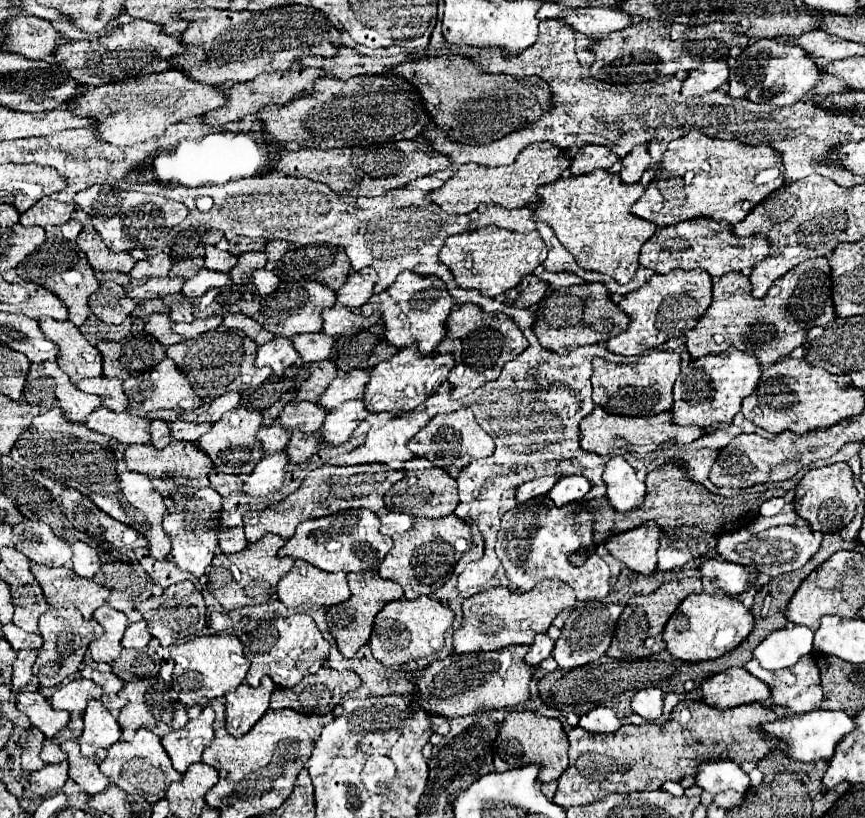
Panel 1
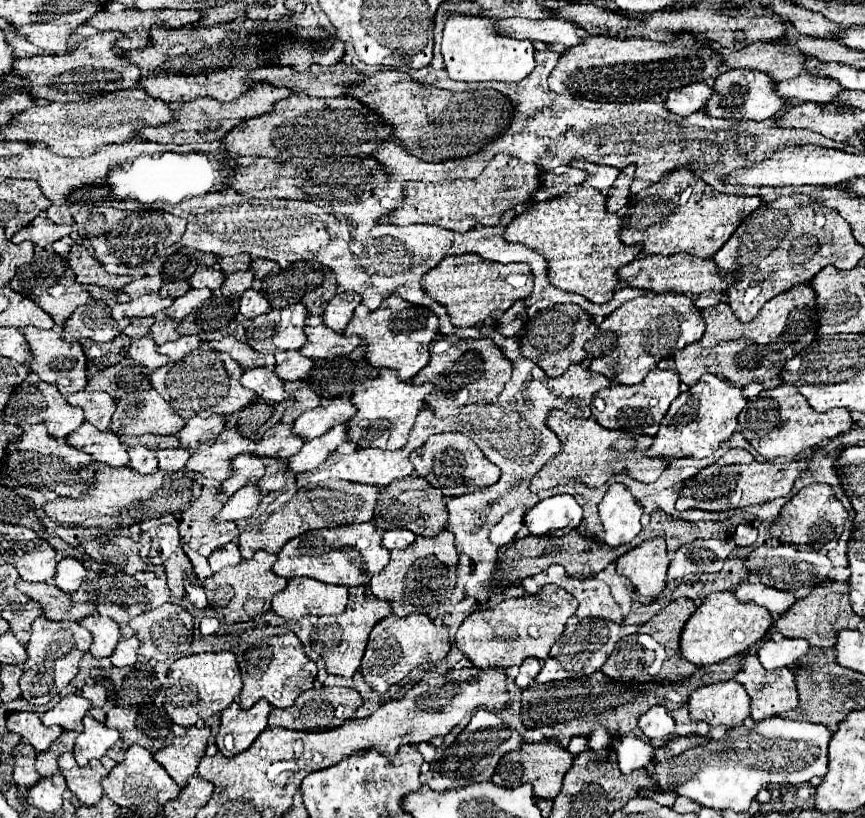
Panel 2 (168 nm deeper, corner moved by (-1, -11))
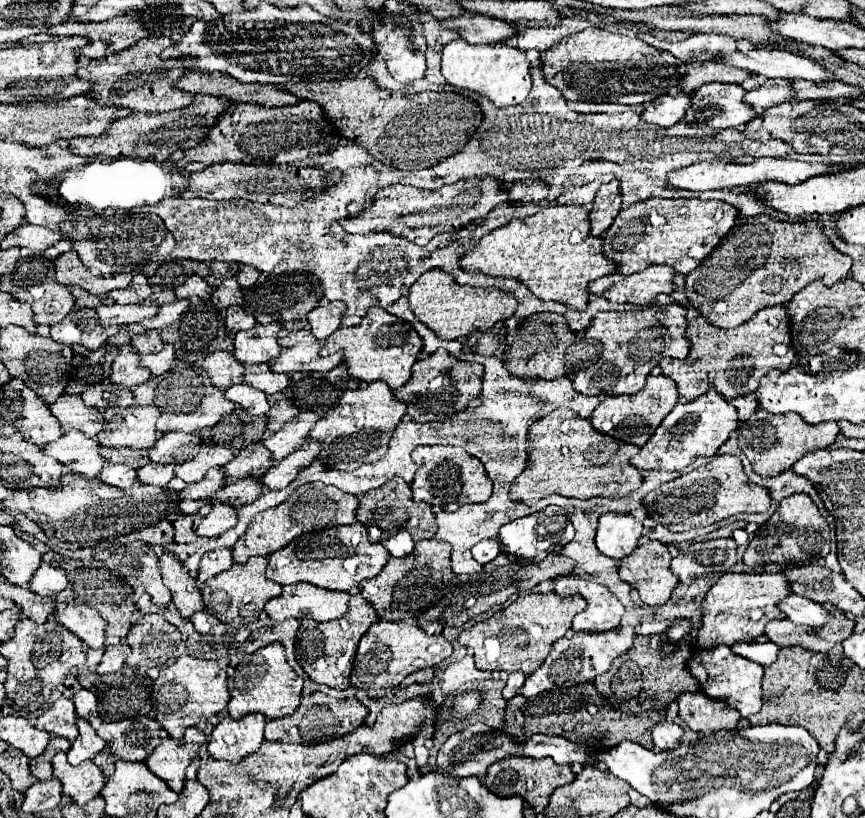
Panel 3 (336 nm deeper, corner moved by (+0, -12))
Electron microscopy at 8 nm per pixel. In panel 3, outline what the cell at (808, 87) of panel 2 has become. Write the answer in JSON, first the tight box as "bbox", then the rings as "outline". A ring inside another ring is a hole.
{"bbox":[747,79,795,111],"outline":[[[767,79],[765,83],[761,83],[757,89],[751,89],[747,93],[747,103],[755,105],[757,111],[775,107],[779,103],[791,101],[795,99],[795,89],[791,81],[775,81],[775,79]]]}

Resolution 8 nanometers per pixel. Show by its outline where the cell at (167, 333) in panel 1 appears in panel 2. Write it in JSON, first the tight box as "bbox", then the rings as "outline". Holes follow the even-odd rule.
{"bbox":[128,336,170,370],"outline":[[[150,336],[136,338],[136,340],[132,340],[132,344],[128,348],[128,358],[132,358],[140,366],[146,366],[148,370],[156,370],[156,368],[170,362],[166,356],[160,356],[156,352],[156,348],[158,346],[154,344],[154,340]]]}

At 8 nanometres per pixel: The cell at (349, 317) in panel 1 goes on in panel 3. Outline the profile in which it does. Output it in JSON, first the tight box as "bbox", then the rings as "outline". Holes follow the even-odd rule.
{"bbox":[271,329,343,373],"outline":[[[309,329],[291,331],[289,335],[281,337],[279,341],[283,345],[283,353],[275,363],[271,365],[271,371],[277,373],[295,373],[295,371],[331,371],[333,365],[343,361],[343,353],[333,353],[327,357],[321,357],[321,341],[315,339],[315,335]]]}

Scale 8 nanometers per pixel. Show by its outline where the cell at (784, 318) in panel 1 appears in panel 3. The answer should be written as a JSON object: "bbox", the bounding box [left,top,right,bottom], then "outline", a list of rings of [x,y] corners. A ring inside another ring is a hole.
{"bbox":[659,305,795,401],"outline":[[[775,305],[775,307],[767,307],[761,309],[759,313],[755,313],[745,325],[739,325],[735,329],[721,329],[709,323],[707,317],[699,315],[693,321],[689,321],[687,327],[687,337],[691,339],[691,353],[681,361],[681,359],[663,359],[659,363],[663,375],[671,377],[677,383],[677,391],[683,399],[693,401],[697,395],[703,395],[703,391],[707,391],[707,385],[713,383],[715,389],[729,401],[737,395],[745,395],[751,393],[759,387],[761,377],[767,375],[769,369],[787,369],[789,365],[795,363],[795,347],[791,345],[791,317],[787,313],[789,309],[785,305]]]}

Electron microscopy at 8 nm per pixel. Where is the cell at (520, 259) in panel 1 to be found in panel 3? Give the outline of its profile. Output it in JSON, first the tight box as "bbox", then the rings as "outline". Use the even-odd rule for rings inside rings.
{"bbox":[409,269,519,339],"outline":[[[431,269],[425,271],[409,289],[409,305],[413,309],[413,313],[425,323],[429,325],[441,339],[459,339],[467,333],[471,333],[473,329],[489,329],[493,327],[497,321],[509,319],[519,301],[515,299],[515,295],[511,291],[501,291],[495,287],[471,287],[471,285],[461,285],[457,283],[449,273],[445,273],[443,269]]]}

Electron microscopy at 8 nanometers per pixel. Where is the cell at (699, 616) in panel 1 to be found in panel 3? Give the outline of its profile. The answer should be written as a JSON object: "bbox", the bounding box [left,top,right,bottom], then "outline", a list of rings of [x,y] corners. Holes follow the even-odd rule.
{"bbox":[697,573,789,649],"outline":[[[723,573],[703,599],[703,623],[697,629],[697,647],[715,649],[717,645],[751,643],[763,635],[765,625],[773,619],[783,619],[777,603],[789,595],[789,585],[781,575],[769,573]]]}

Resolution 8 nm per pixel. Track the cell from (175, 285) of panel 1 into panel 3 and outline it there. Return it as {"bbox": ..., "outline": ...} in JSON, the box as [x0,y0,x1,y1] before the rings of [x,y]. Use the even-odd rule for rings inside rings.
{"bbox":[97,303,159,325],"outline":[[[137,303],[137,305],[99,305],[97,313],[99,313],[99,321],[103,321],[105,325],[123,325],[123,323],[139,323],[143,319],[155,317],[159,311],[157,305],[149,305],[149,303]]]}

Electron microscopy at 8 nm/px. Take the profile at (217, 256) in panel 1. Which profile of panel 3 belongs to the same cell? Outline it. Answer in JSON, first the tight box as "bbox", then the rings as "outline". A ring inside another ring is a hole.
{"bbox":[175,275,213,299],"outline":[[[191,275],[191,277],[187,277],[187,281],[181,287],[175,289],[175,293],[177,293],[179,299],[183,299],[183,297],[201,297],[201,299],[207,299],[207,297],[211,297],[213,287],[203,277]]]}

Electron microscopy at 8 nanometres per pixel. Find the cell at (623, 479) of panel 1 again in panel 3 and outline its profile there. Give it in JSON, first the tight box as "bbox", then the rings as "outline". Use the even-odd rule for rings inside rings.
{"bbox":[597,513,643,559],"outline":[[[603,513],[597,527],[597,549],[613,559],[627,557],[641,537],[643,525],[631,513]]]}

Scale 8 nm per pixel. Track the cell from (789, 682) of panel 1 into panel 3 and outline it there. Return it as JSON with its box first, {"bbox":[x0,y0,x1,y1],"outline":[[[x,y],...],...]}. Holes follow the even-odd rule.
{"bbox":[689,645,763,719],"outline":[[[719,645],[719,649],[707,651],[703,653],[701,649],[693,647],[695,653],[691,655],[689,661],[689,669],[691,673],[695,673],[701,689],[713,697],[713,699],[725,699],[731,707],[735,705],[739,709],[739,713],[743,715],[743,719],[749,719],[753,713],[759,713],[759,709],[763,707],[763,689],[761,689],[761,677],[763,677],[763,667],[741,657],[735,655],[731,651],[731,647],[727,645]]]}

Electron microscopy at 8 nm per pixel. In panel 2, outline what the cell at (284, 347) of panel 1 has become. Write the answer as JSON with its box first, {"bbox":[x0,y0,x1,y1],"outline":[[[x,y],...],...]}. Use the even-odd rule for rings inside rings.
{"bbox":[240,366,286,402],"outline":[[[274,366],[246,370],[240,378],[240,384],[248,390],[254,390],[260,398],[264,398],[268,402],[280,402],[286,398],[286,392],[282,388],[284,382],[280,378],[276,378]]]}

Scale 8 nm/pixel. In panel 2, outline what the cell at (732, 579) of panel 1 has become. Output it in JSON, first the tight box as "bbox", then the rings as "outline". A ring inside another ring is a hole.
{"bbox":[736,584,800,616],"outline":[[[738,584],[736,590],[738,600],[752,600],[764,608],[768,608],[774,616],[788,612],[800,598],[794,592],[776,590],[764,584]]]}

